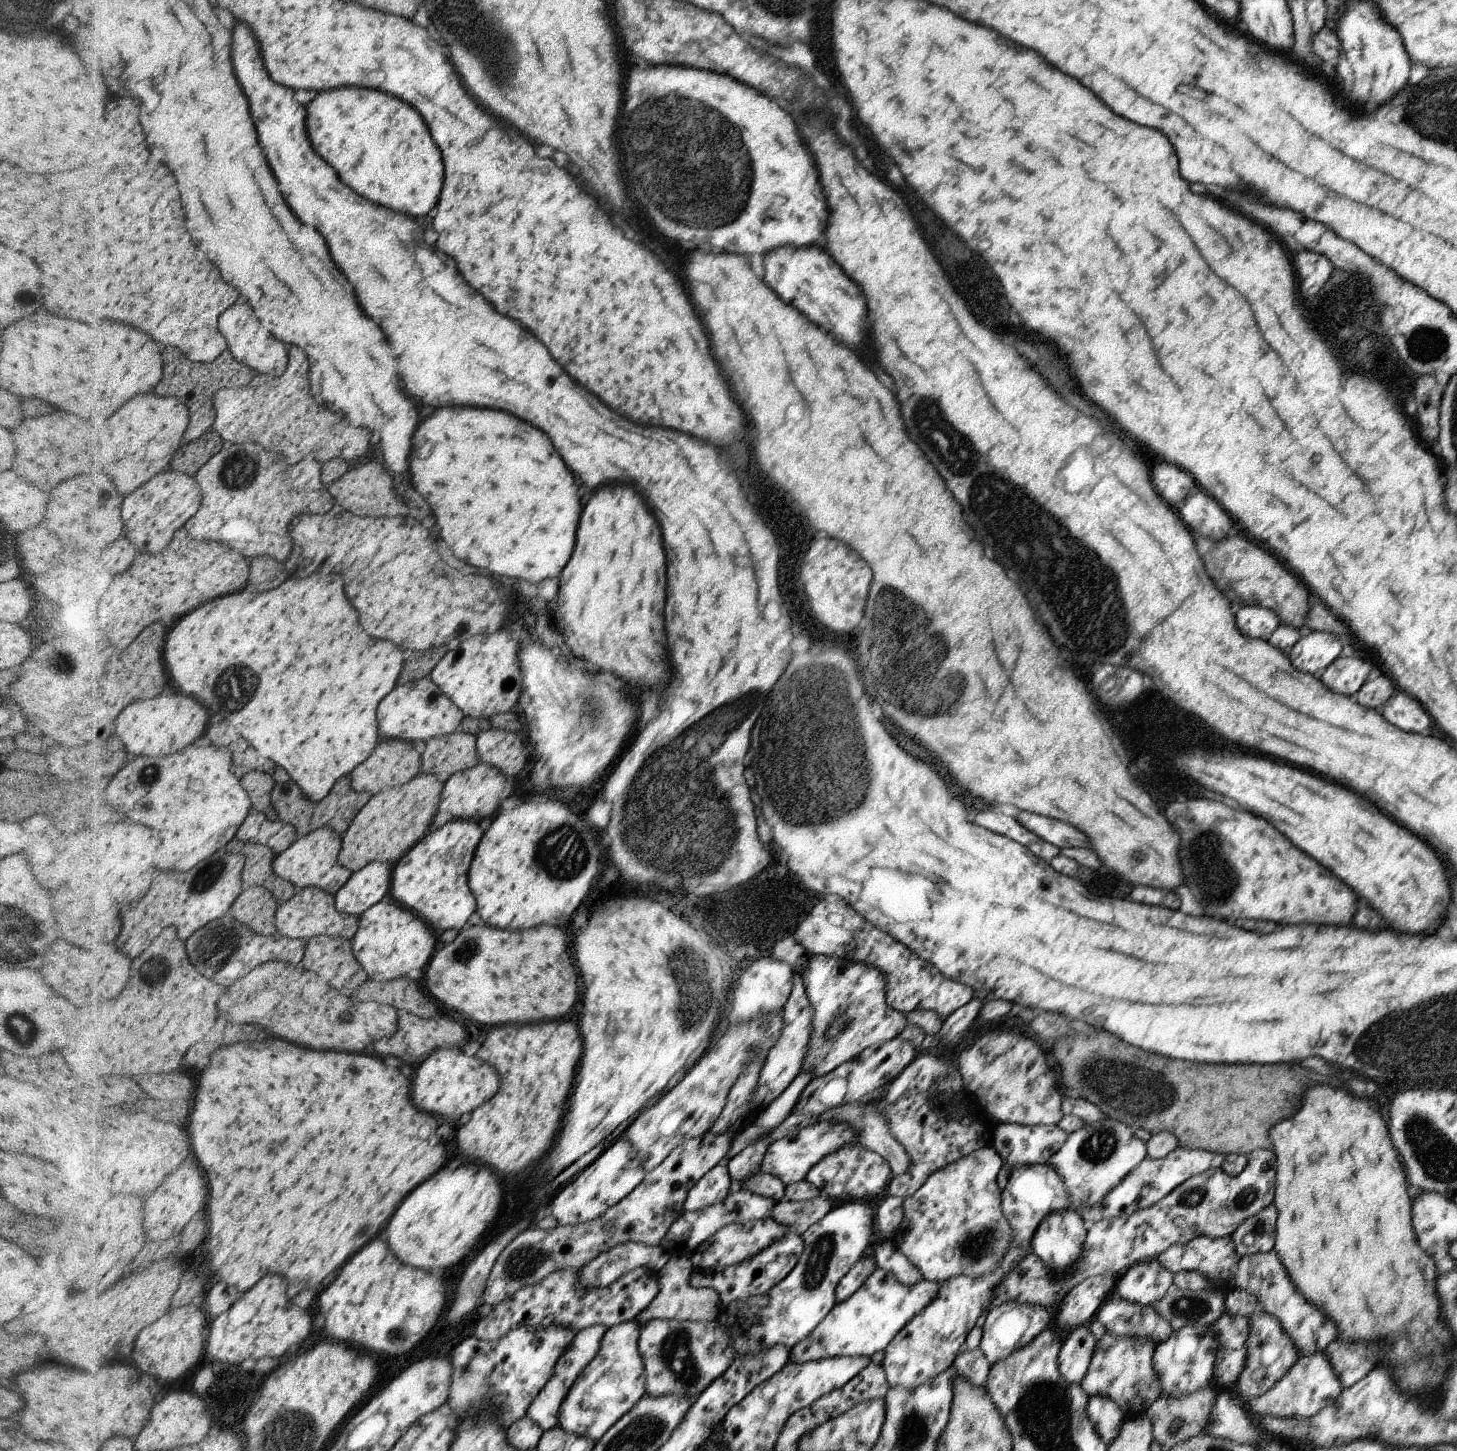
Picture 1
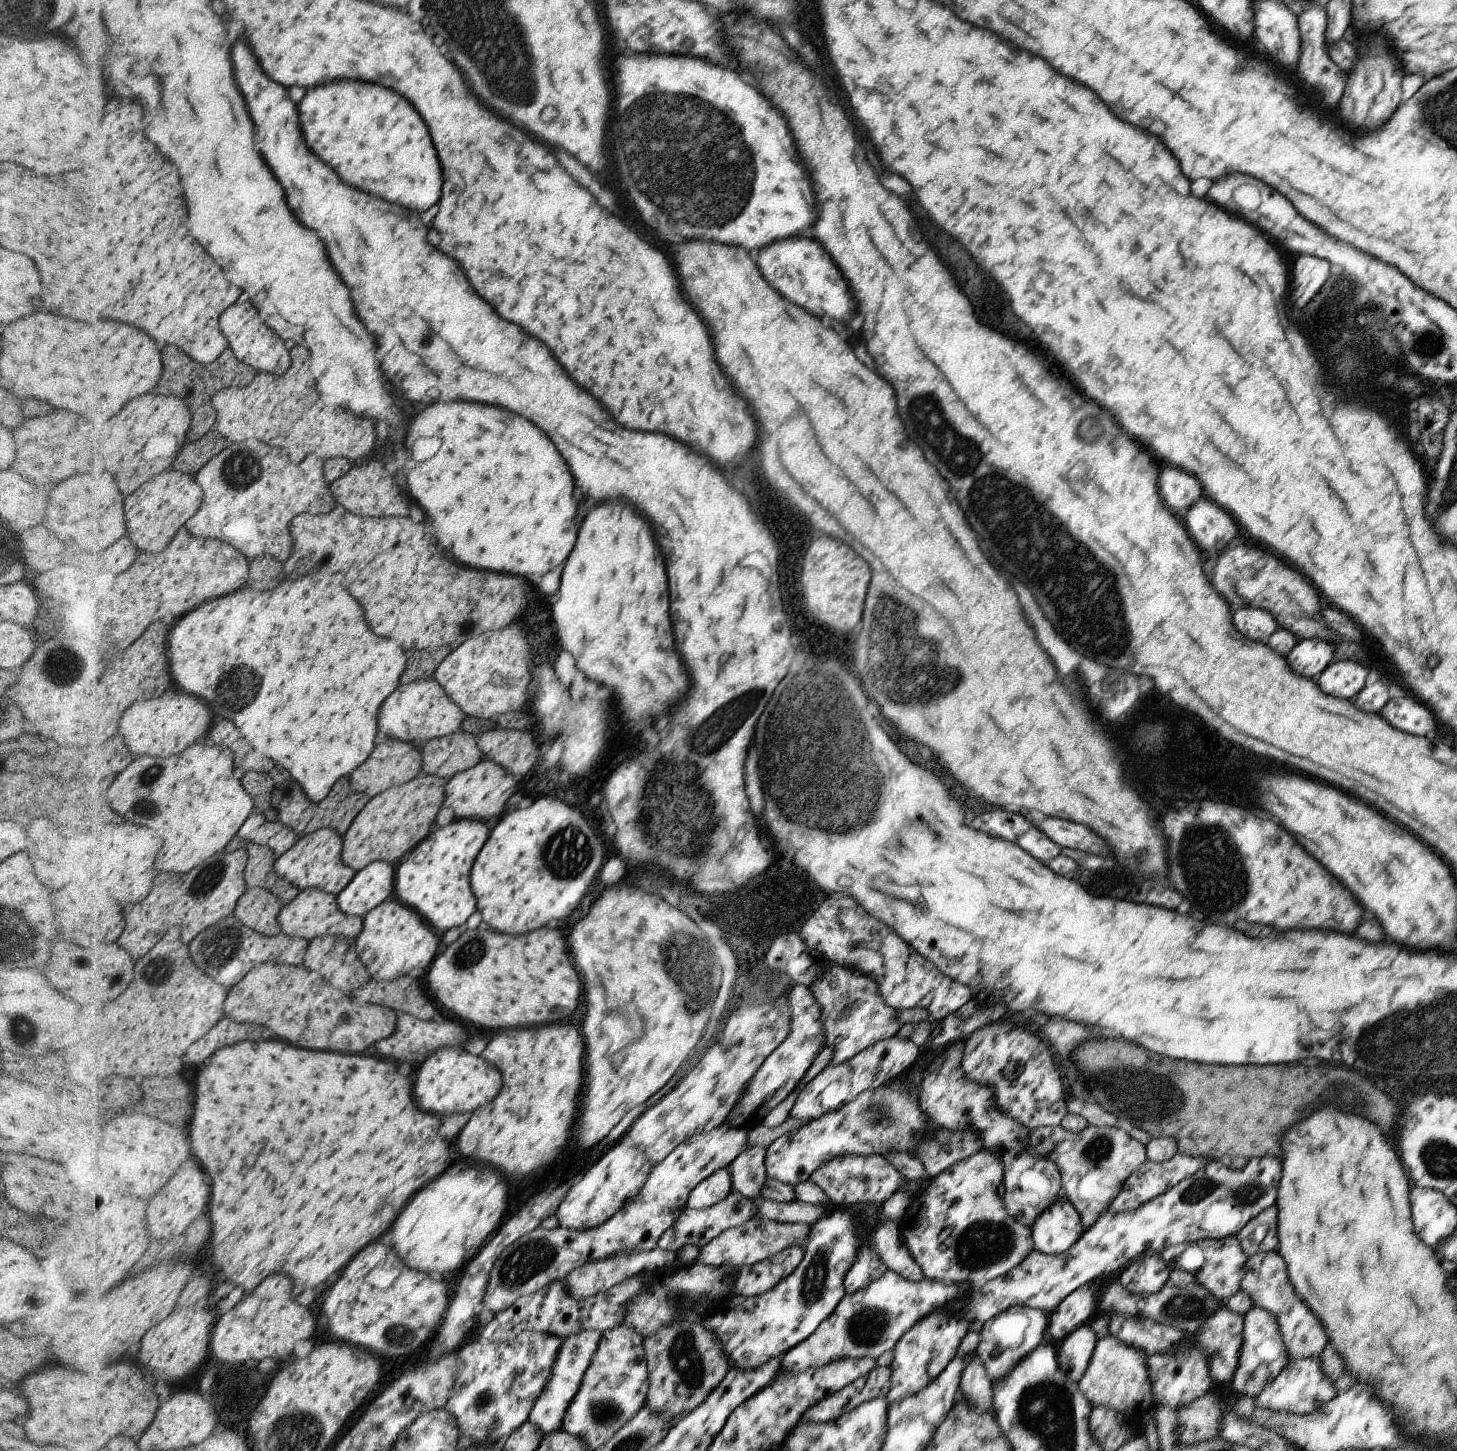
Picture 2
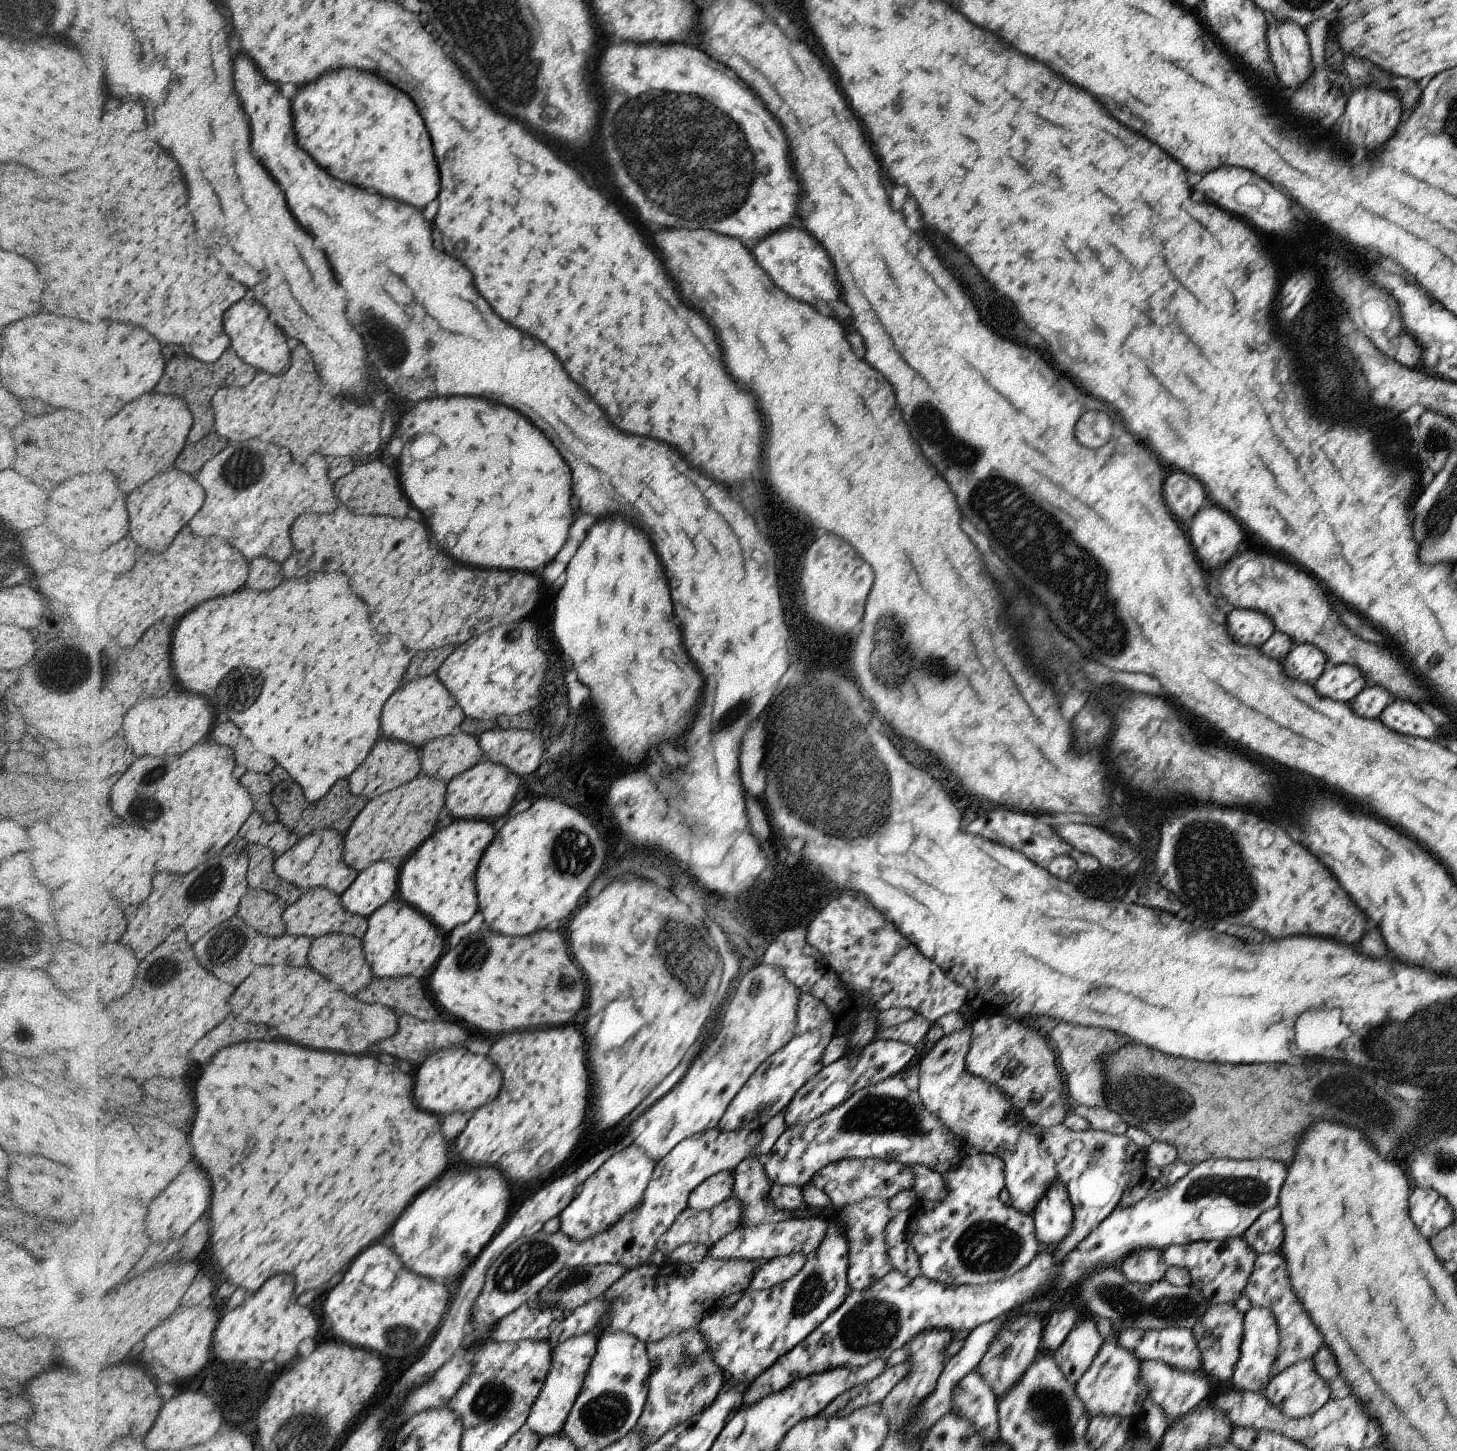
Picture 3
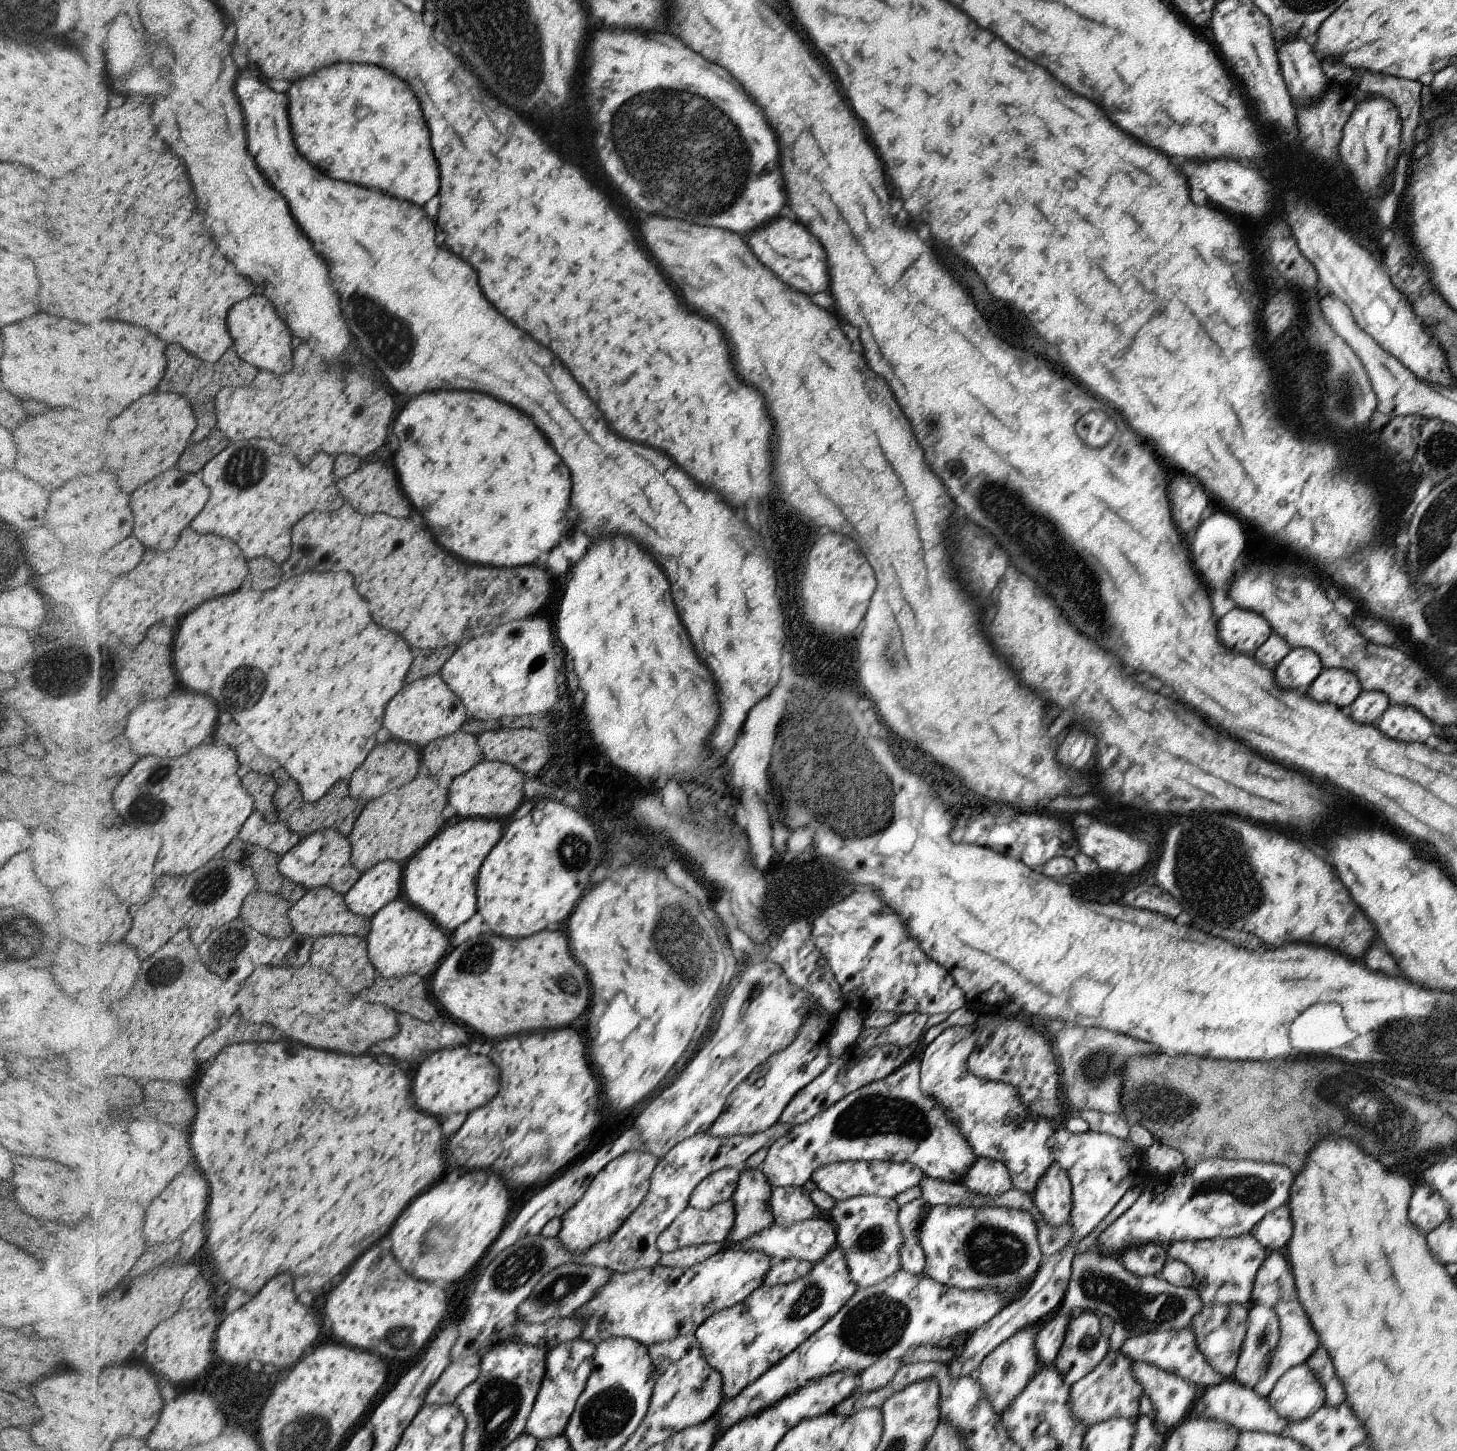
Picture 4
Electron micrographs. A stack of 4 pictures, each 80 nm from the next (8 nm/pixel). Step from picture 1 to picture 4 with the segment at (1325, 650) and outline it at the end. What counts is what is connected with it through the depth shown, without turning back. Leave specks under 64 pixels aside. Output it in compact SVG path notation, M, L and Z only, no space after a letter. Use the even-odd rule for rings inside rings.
M1292 649L1278 664L1274 678L1280 688L1306 692L1308 686L1323 672L1320 658L1309 649Z

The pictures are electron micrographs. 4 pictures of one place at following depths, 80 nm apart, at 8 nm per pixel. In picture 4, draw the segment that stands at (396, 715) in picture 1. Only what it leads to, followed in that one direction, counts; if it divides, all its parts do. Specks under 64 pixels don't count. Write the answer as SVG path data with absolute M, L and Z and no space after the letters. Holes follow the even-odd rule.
M438 673L406 684L397 693L398 696L394 696L394 700L390 700L390 708L386 708L386 737L398 738L398 740L425 747L435 740L453 735L466 720L467 710L461 697L445 683L445 680Z

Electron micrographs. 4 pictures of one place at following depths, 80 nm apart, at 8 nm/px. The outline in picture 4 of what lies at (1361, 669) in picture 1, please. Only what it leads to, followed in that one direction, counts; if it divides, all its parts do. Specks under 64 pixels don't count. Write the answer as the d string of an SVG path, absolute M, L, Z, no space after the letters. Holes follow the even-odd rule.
M1324 669L1310 684L1308 696L1316 702L1328 702L1340 708L1350 706L1362 690L1357 677L1345 669Z

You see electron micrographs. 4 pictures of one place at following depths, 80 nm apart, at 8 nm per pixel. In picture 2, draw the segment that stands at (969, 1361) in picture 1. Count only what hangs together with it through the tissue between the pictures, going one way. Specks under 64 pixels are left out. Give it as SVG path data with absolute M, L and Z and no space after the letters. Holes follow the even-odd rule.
M976 1353L972 1354L961 1377L959 1396L966 1398L980 1412L995 1412L992 1406L993 1382L986 1372L985 1362L980 1360Z

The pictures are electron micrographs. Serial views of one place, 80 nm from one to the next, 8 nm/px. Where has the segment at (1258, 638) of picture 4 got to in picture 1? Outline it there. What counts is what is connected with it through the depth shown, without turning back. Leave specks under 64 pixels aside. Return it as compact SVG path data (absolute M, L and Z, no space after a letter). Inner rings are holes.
M1246 605L1246 608L1238 610L1238 628L1242 628L1246 636L1268 640L1281 625L1278 614L1270 608Z

